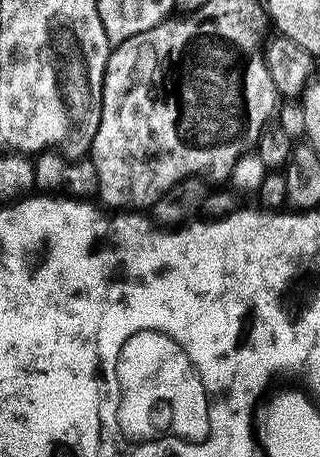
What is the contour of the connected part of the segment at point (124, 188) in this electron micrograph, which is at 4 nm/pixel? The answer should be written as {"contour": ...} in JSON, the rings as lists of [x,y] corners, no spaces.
{"contour":[[[172,21],[162,22],[156,27],[151,27],[146,33],[138,33],[126,41],[115,44],[108,56],[108,68],[104,74],[102,121],[92,142],[90,162],[95,165],[98,173],[99,202],[105,208],[113,207],[113,212],[140,213],[145,209],[155,208],[156,203],[164,198],[170,188],[176,187],[185,179],[199,177],[209,184],[216,183],[212,185],[223,184],[220,183],[223,179],[231,180],[236,162],[249,154],[260,142],[262,135],[259,130],[255,130],[252,135],[240,135],[240,123],[236,123],[236,135],[228,139],[228,147],[212,147],[212,151],[196,151],[196,147],[184,147],[184,143],[176,139],[176,123],[172,123],[172,119],[176,119],[176,99],[172,99],[172,87],[176,87],[176,83],[164,85],[164,89],[170,87],[170,101],[162,101],[160,85],[156,85],[158,83],[156,51],[164,47],[167,42],[175,41],[177,31],[178,27],[175,27]]]}

